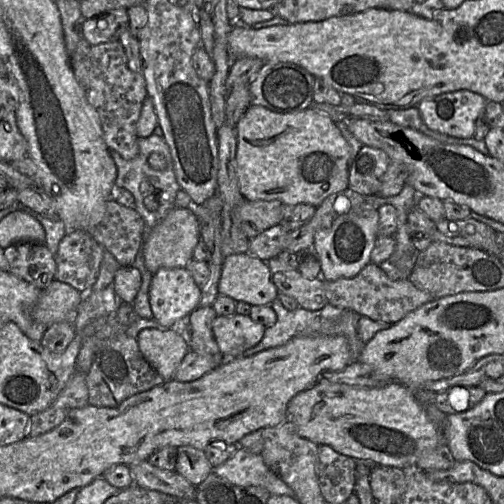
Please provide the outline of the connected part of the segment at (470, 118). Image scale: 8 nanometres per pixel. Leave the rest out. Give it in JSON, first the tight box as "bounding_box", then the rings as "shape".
{"bounding_box":[417,90,486,139],"shape":[[[458,90],[423,100],[417,109],[429,129],[466,139],[473,137],[476,120],[484,113],[486,104],[486,99],[479,94]]]}

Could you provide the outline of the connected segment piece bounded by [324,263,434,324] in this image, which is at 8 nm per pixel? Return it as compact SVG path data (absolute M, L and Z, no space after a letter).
M369 263L356 276L324 281L329 303L357 312L375 321L395 324L422 305L434 300L433 296L418 289L409 279L390 279L379 265Z

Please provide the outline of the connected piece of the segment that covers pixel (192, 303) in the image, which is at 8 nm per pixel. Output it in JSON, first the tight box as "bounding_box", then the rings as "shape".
{"bounding_box":[149,268,201,328],"shape":[[[160,268],[149,287],[153,319],[161,328],[181,326],[199,306],[201,290],[186,268]]]}

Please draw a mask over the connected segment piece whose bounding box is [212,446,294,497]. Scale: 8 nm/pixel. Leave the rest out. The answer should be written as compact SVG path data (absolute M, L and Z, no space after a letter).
M238 447L224 463L212 468L212 472L235 486L259 486L271 495L294 497L293 490L265 464L261 454Z

